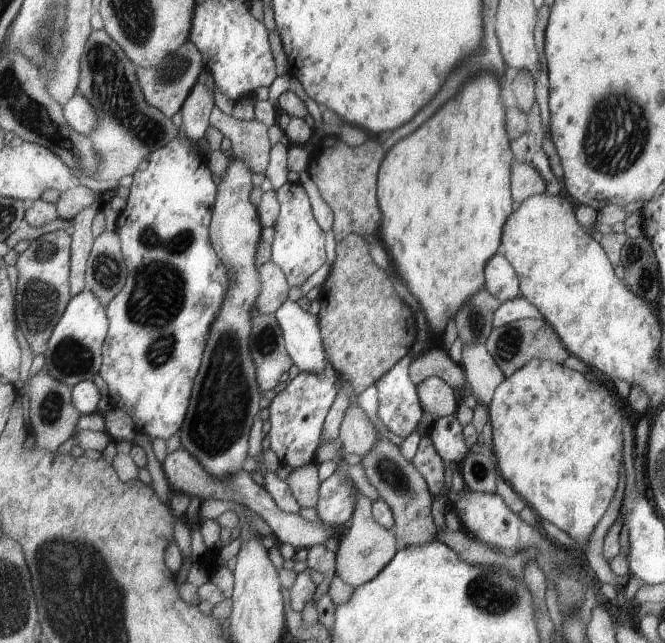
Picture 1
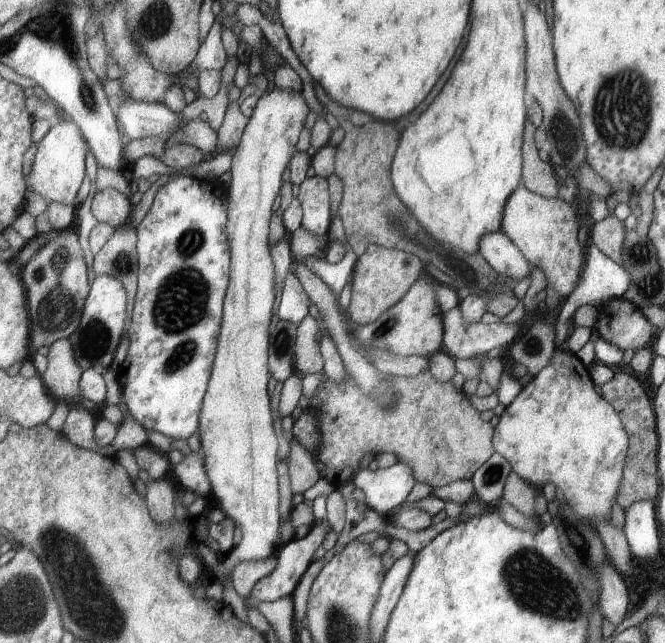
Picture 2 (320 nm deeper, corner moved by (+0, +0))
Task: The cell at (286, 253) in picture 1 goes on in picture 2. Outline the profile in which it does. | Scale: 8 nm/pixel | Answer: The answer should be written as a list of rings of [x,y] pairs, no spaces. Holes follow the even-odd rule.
[[[327,176],[307,177],[299,185],[298,200],[303,208],[301,225],[312,234],[327,236],[332,220],[332,200]]]

